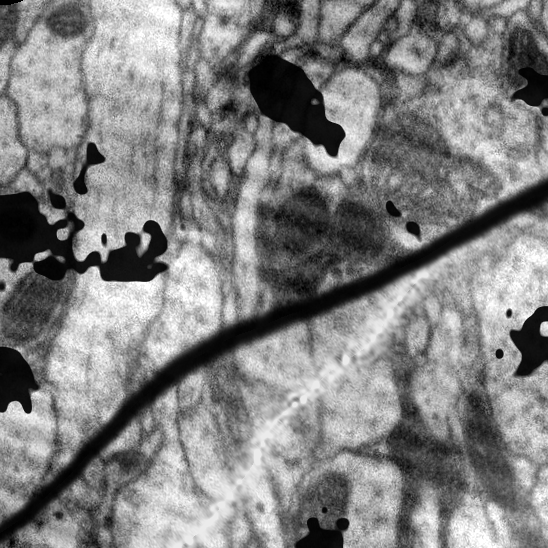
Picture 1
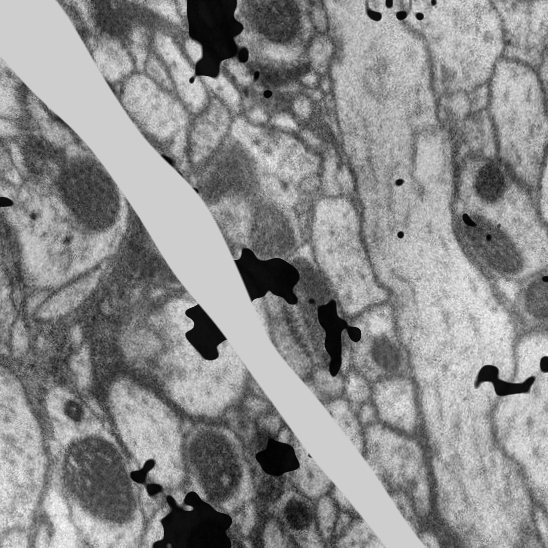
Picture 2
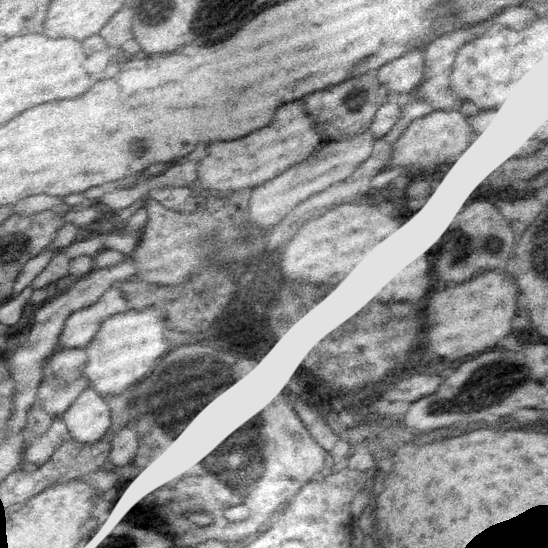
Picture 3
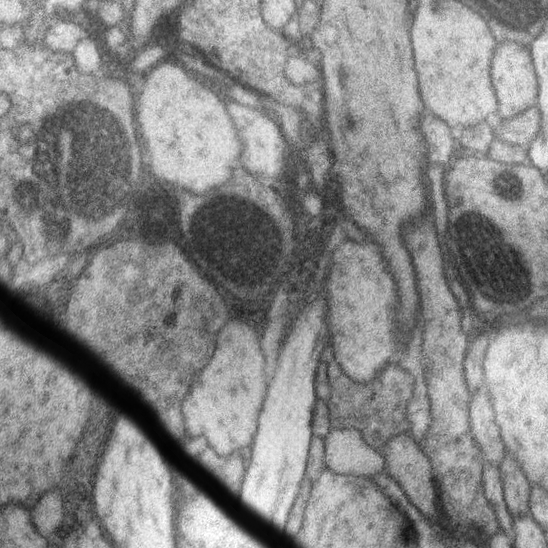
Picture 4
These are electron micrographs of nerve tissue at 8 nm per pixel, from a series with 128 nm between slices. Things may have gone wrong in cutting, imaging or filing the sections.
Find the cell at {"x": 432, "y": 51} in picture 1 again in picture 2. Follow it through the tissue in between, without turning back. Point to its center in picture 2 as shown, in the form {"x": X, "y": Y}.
{"x": 110, "y": 59}

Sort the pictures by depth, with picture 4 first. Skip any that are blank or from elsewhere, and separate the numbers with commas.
4, 1, 3, 2

